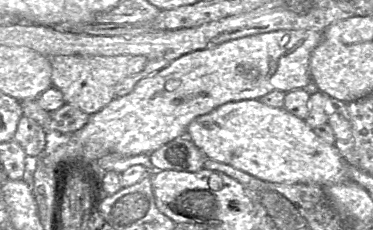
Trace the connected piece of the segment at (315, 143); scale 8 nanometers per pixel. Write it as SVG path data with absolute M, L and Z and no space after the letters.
M259 99L226 102L194 118L185 134L207 158L228 164L263 181L280 184L310 183L325 188L348 180L347 163L334 144L319 138L304 120L283 108L267 106Z

